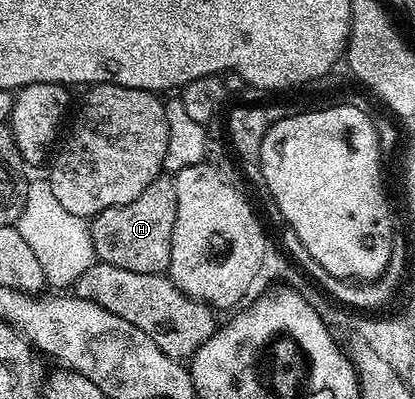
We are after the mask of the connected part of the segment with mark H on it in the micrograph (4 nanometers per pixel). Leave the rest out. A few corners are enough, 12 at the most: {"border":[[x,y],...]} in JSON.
{"border":[[161,174],[90,217],[104,264],[163,274],[177,190]]}

